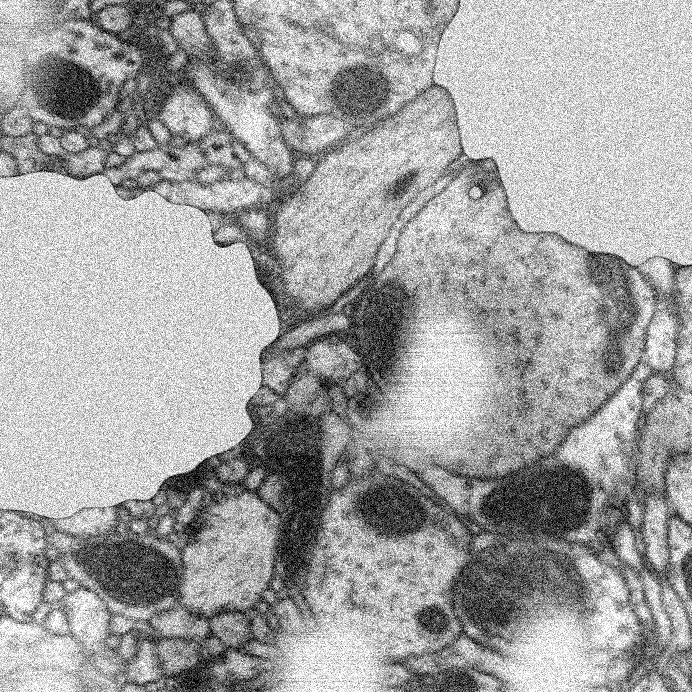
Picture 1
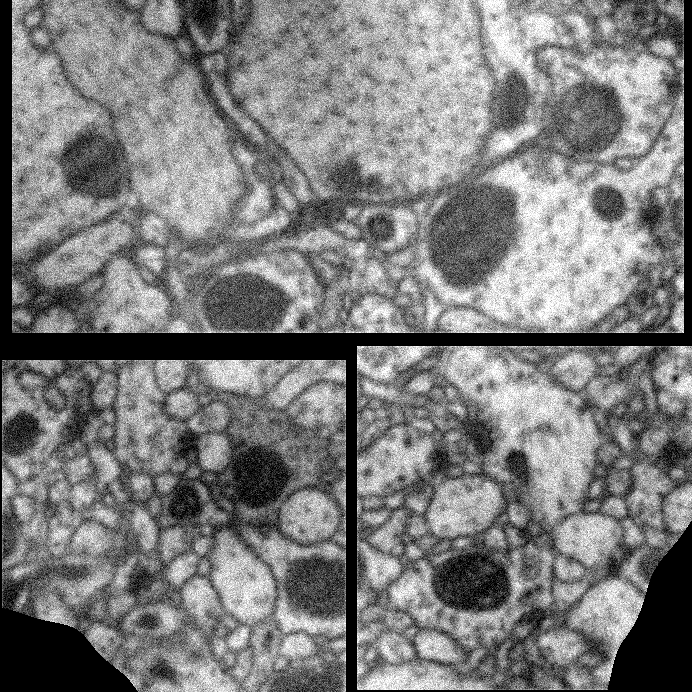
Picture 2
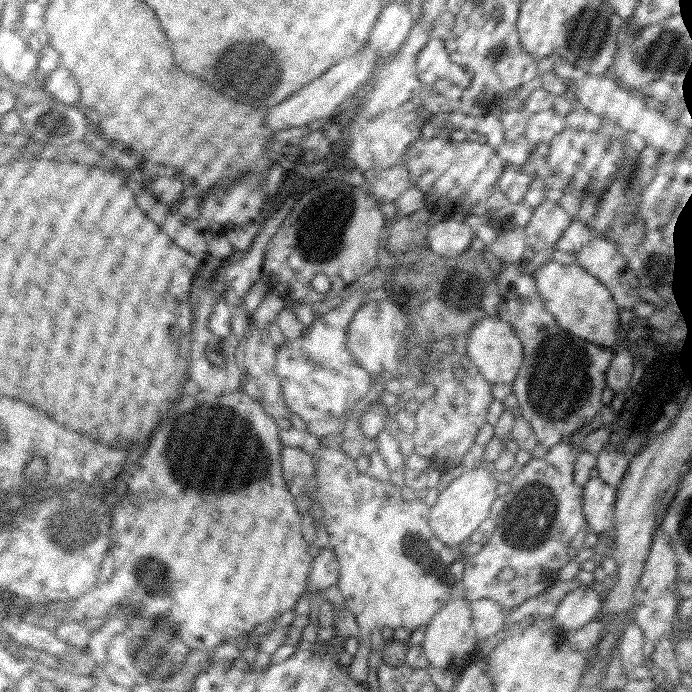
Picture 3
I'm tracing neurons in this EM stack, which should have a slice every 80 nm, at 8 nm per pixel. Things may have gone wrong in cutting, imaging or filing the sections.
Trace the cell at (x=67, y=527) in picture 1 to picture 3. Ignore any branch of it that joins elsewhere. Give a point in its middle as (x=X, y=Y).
(x=462, y=507)

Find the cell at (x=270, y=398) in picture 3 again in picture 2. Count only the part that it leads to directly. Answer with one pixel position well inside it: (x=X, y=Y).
(x=368, y=275)

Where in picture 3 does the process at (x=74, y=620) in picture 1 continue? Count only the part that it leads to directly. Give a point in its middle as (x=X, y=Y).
(x=449, y=641)

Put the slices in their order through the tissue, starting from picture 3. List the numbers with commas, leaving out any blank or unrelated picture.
3, 2, 1

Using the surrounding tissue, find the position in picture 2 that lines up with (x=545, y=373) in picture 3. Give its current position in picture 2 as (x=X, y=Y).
(x=318, y=571)

